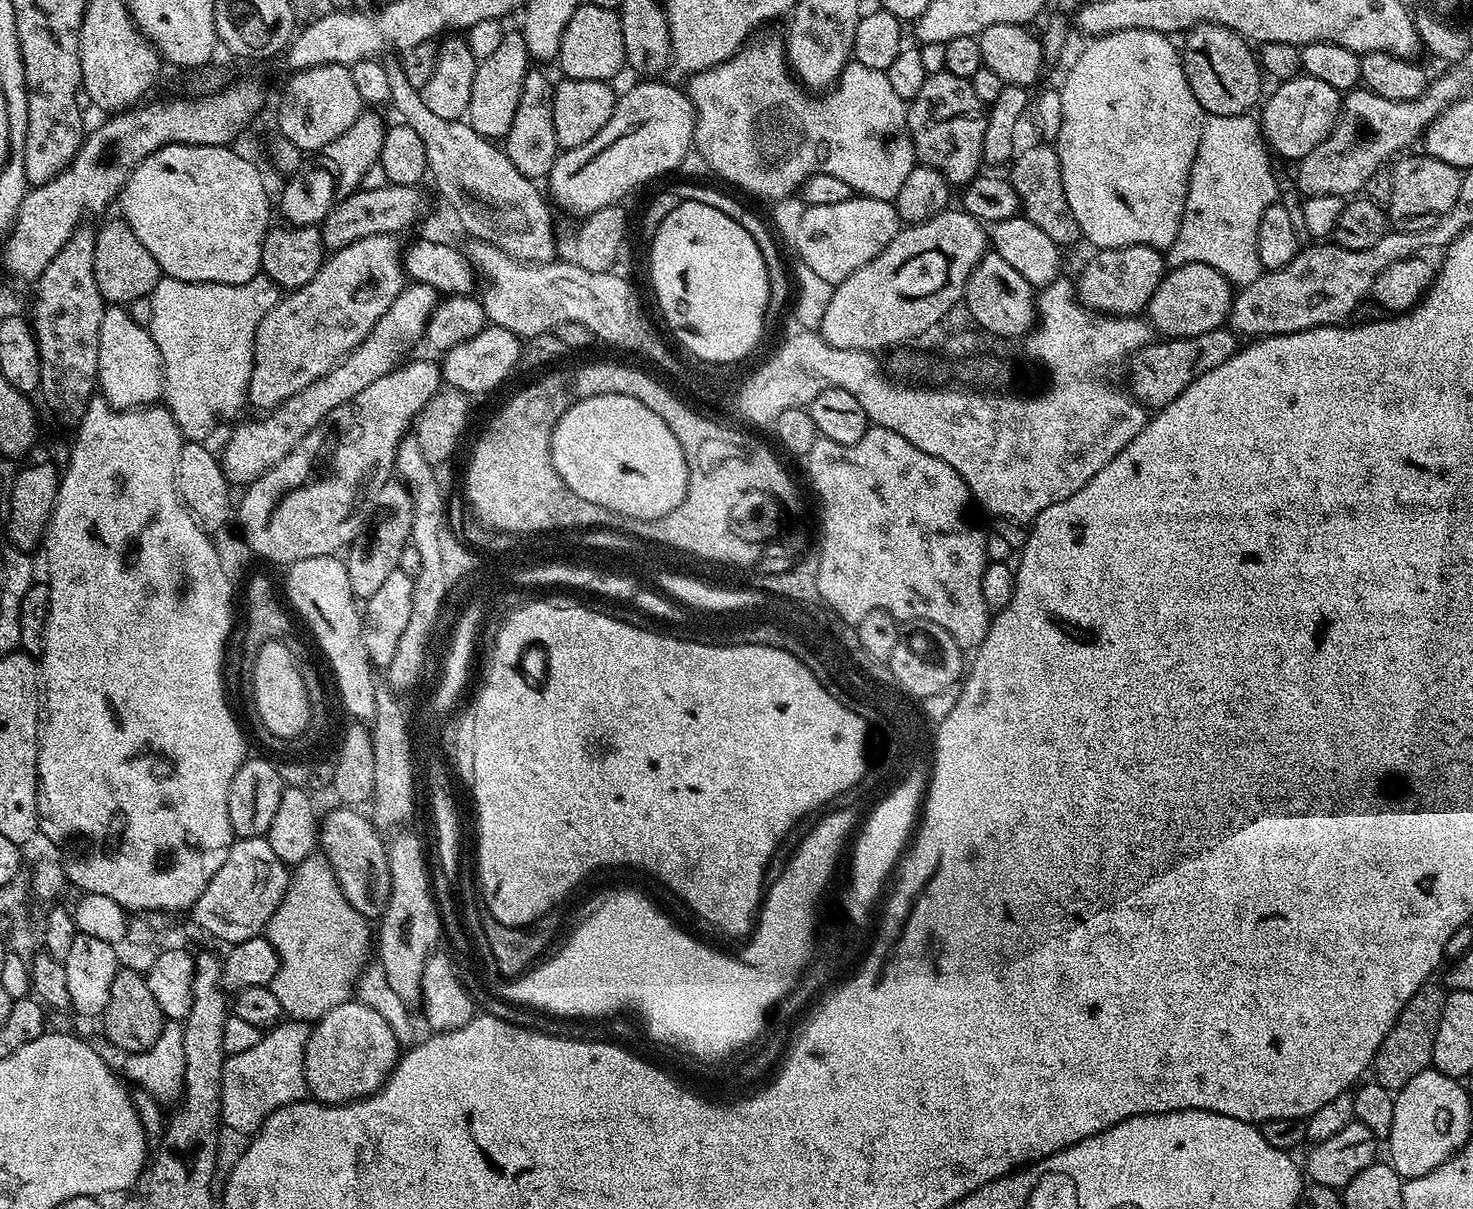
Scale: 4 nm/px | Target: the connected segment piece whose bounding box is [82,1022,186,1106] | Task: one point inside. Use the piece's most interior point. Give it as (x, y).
(160, 1071)

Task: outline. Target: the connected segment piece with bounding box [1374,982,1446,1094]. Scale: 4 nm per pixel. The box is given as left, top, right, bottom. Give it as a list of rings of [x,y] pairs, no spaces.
[[[1429,982],[1420,989],[1402,1006],[1402,1014],[1390,1026],[1390,1034],[1382,1038],[1382,1046],[1378,1046],[1378,1054],[1374,1061],[1375,1083],[1396,1094],[1406,1086],[1415,1075],[1430,1068],[1434,1054],[1434,1038],[1438,1034],[1438,1022],[1442,1018],[1442,1006],[1446,995],[1445,989],[1439,988],[1436,982]]]

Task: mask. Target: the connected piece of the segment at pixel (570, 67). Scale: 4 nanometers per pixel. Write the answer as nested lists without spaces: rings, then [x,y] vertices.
[[[581,2],[570,14],[566,30],[562,30],[558,65],[570,80],[615,81],[620,71],[625,71],[626,46],[622,42],[622,22],[617,9],[598,6],[595,2]]]

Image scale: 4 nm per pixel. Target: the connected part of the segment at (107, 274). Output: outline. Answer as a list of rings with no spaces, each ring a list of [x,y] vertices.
[[[116,218],[109,224],[99,225],[94,242],[94,278],[105,302],[112,306],[127,306],[138,298],[151,296],[161,275],[154,254],[138,242],[138,234],[130,230],[124,219]]]

